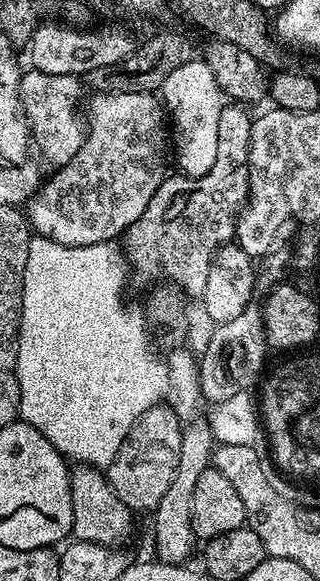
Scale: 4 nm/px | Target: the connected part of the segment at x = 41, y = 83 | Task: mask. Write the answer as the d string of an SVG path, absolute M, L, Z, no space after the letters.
M28 70L20 78L20 94L24 117L30 125L31 135L40 143L39 155L55 166L70 163L74 154L82 150L82 142L86 135L86 120L76 109L76 103L84 96L84 88L80 85L79 75L42 74Z

